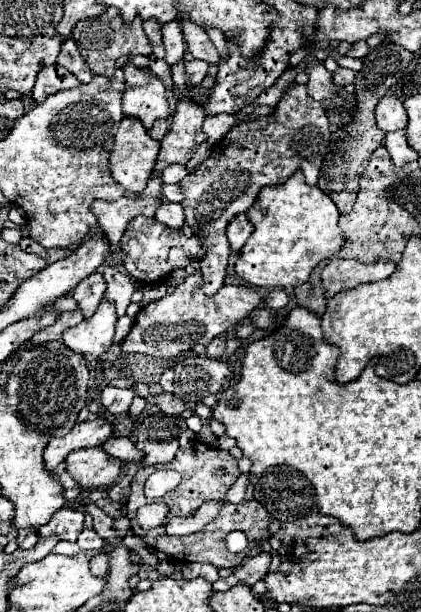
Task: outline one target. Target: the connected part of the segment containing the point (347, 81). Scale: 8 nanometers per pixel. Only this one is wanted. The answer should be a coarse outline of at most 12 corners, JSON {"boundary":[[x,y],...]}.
{"boundary":[[339,69],[333,81],[341,87],[351,85],[357,77],[353,69]]}

